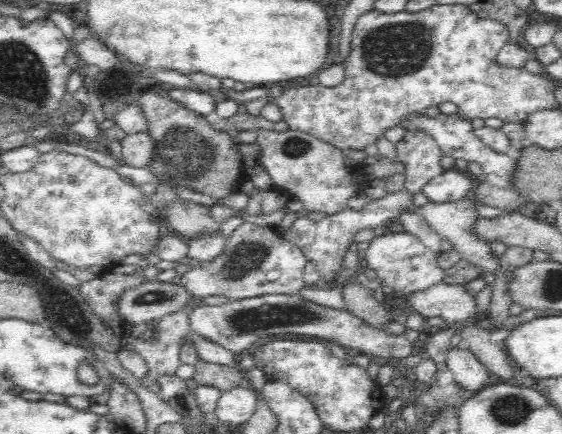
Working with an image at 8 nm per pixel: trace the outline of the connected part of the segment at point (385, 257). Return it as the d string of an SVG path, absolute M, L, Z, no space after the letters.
M393 233L374 237L365 251L366 267L376 272L380 285L388 285L398 296L428 289L431 285L443 282L444 271L436 259L438 253L425 247L414 235Z

